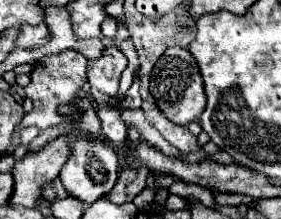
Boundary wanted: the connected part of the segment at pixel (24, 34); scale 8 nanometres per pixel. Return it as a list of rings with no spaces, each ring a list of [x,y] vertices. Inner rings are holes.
[[[22,25],[20,37],[16,39],[16,45],[22,47],[22,49],[34,49],[34,47],[44,45],[44,43],[48,43],[48,41],[50,41],[50,31],[48,31],[46,25],[40,25],[38,29],[34,29],[34,27],[30,27],[30,25],[28,25],[28,27]]]

